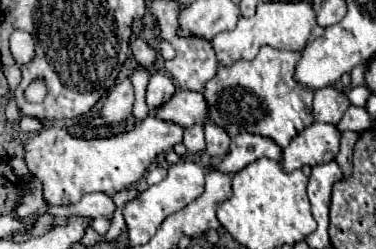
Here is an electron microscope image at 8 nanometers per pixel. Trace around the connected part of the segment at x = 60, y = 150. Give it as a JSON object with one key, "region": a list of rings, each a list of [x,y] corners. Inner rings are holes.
{"region":[[[152,114],[132,124],[132,128],[104,136],[104,138],[78,138],[66,128],[48,126],[24,140],[24,162],[40,182],[42,194],[48,204],[76,204],[86,194],[104,192],[108,196],[122,188],[136,184],[160,152],[168,152],[174,144],[182,142],[184,128],[172,122],[162,122]]]}

